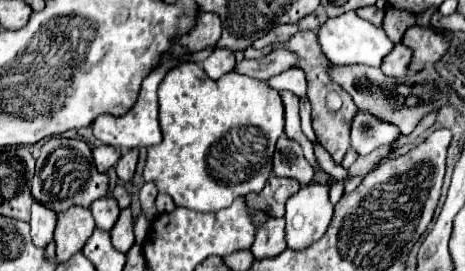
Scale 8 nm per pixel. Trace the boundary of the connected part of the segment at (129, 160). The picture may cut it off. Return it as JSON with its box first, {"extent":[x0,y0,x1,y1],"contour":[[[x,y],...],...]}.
{"extent":[116,150,138,182],"contour":[[[128,150],[122,154],[122,158],[116,164],[116,172],[118,178],[124,182],[130,182],[134,178],[136,172],[136,162],[138,162],[138,150]]]}

